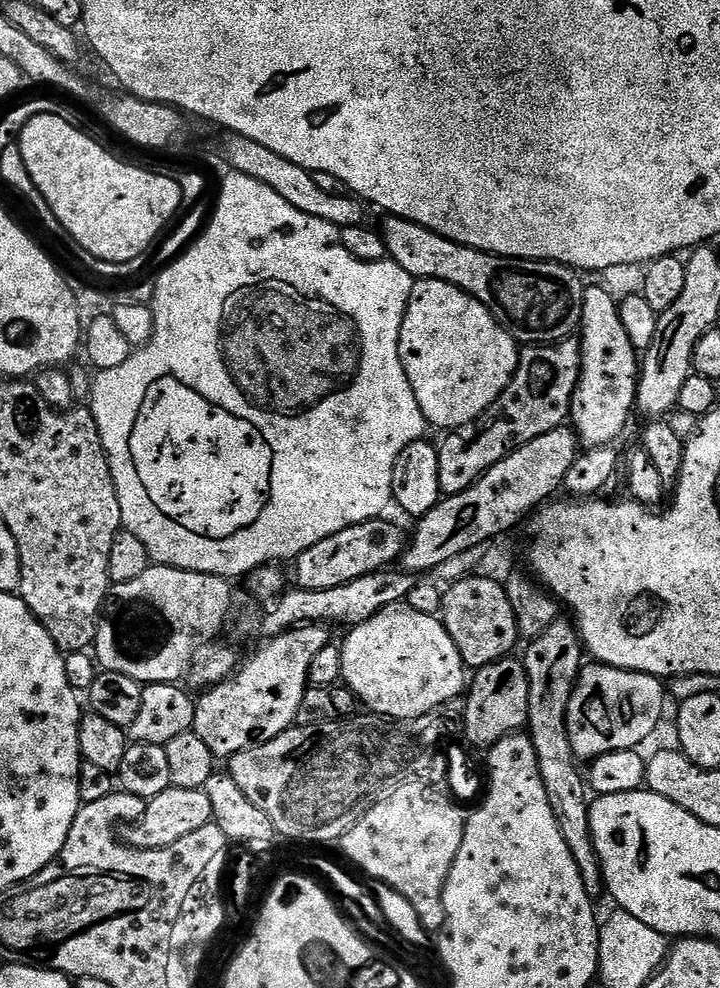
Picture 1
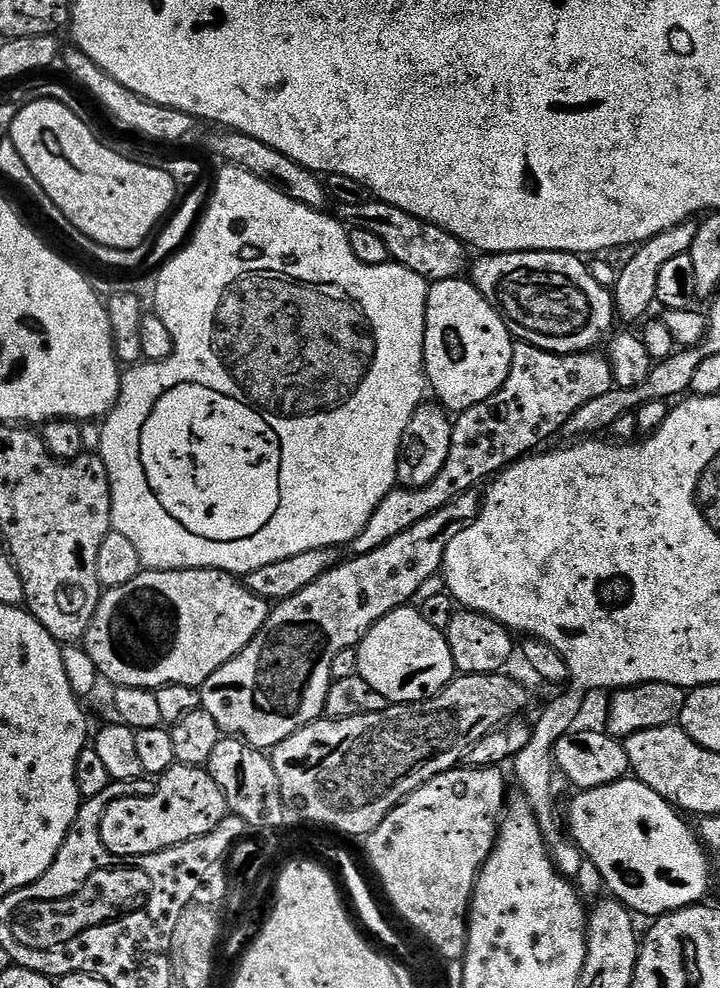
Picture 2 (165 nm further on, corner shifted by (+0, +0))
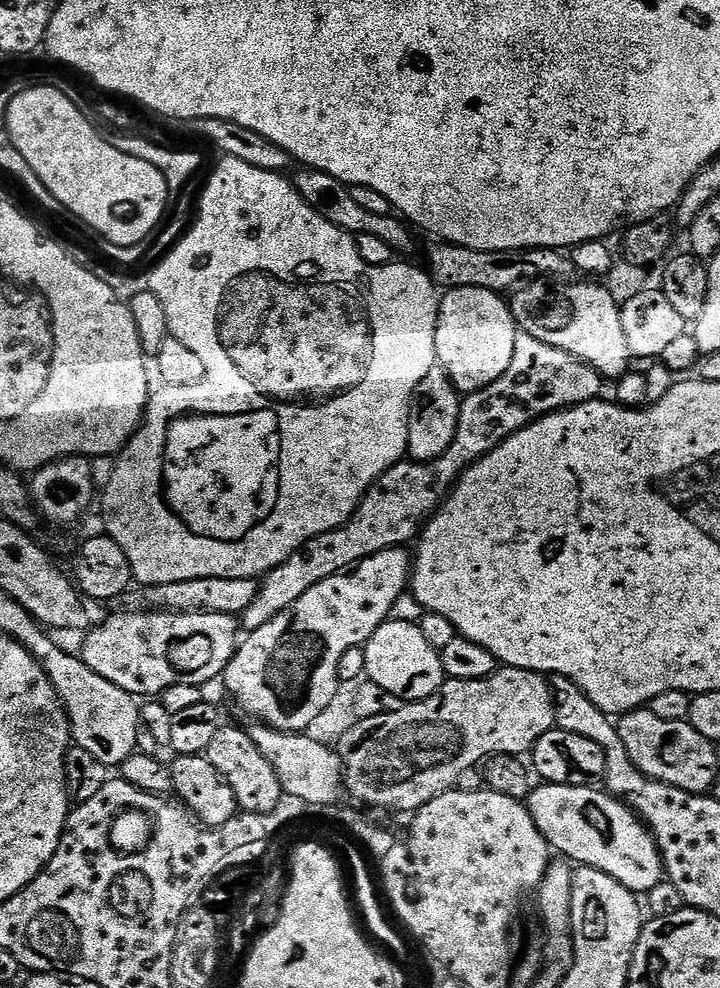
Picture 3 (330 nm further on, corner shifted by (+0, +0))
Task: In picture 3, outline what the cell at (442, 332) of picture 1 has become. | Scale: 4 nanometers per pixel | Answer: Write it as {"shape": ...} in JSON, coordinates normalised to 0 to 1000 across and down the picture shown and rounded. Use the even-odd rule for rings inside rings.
{"shape":[[[668,291],[621,293],[611,301],[611,317],[606,331],[606,363],[610,371],[628,384],[633,396],[640,399],[681,391],[681,387],[703,379],[703,370],[708,370],[708,362],[714,362],[718,335],[717,323],[711,321],[707,305],[696,297]]]}

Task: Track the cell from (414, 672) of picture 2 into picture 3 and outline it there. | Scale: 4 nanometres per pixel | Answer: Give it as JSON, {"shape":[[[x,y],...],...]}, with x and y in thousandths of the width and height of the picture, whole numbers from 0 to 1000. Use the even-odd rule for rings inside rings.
{"shape":[[[538,627],[504,653],[508,662],[506,679],[510,687],[563,711],[590,709],[607,703],[619,687],[611,662],[597,650],[592,650],[582,631],[544,629]]]}

